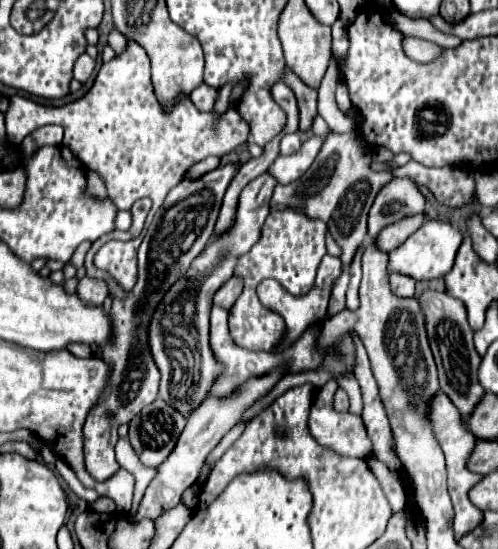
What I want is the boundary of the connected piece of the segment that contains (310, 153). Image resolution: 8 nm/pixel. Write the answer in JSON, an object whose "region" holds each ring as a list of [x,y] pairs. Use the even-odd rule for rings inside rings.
{"region":[[[314,135],[310,139],[306,139],[300,147],[300,151],[288,155],[288,157],[276,157],[276,161],[270,167],[270,173],[278,179],[278,183],[288,185],[298,181],[312,165],[312,161],[316,159],[318,151],[322,147],[322,137]]]}

